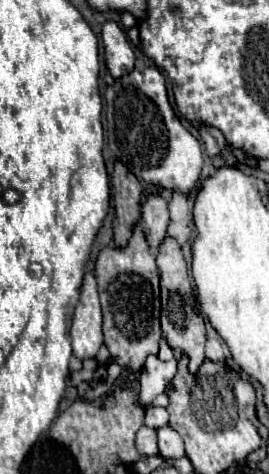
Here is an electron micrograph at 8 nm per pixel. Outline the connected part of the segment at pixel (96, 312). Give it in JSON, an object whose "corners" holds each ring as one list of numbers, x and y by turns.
{"corners":[[86,272,82,280,82,292,74,308,70,336,72,336,74,356,78,356,80,360,96,356,100,344,104,342,98,288,96,288,96,278,90,272]]}

